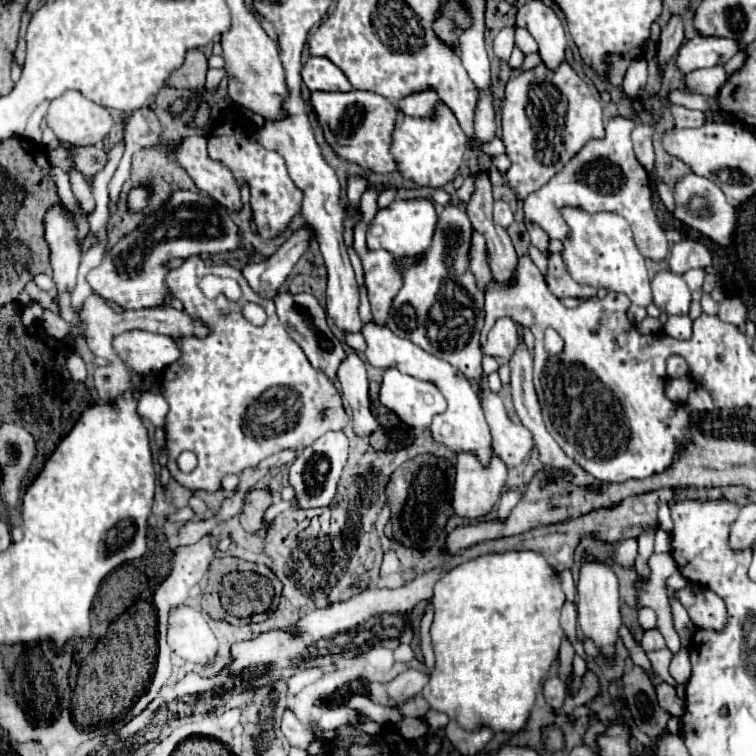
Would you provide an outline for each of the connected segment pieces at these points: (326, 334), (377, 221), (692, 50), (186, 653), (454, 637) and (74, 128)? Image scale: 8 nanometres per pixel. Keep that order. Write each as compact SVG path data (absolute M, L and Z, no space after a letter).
M278 293L276 295L276 313L280 317L280 321L286 325L288 335L302 347L302 351L306 353L308 361L312 363L312 367L324 371L332 381L336 379L336 371L338 365L346 359L346 351L342 347L342 343L334 337L334 333L330 331L328 323L326 323L326 315L324 309L320 307L320 303L316 301L314 295L308 293L300 293L300 295L292 295L292 293Z
M396 199L390 203L390 207L376 213L376 217L368 227L366 243L368 243L368 249L386 249L396 257L414 257L418 253L424 253L430 247L436 223L438 223L438 215L434 209L434 201Z
M696 35L694 39L686 41L680 47L676 55L676 65L680 67L680 71L690 73L702 67L724 65L738 51L740 51L738 41L730 41L724 37L712 37L712 35Z
M178 607L168 619L168 645L190 663L212 667L218 655L218 639L200 611Z
M508 551L466 561L446 573L434 587L434 623L430 629L436 669L422 689L422 697L434 711L446 713L466 731L488 727L492 731L518 733L526 727L536 693L542 687L552 663L558 659L562 643L560 609L564 593L558 573L534 551Z
M66 91L64 95L56 97L56 99L50 103L46 121L48 121L48 127L56 133L56 137L58 137L60 143L74 145L74 147L100 143L100 141L110 133L110 127L112 127L112 123L114 123L112 115L110 115L110 111L108 111L106 107L100 107L100 105L88 101L88 99L86 99L82 93L78 93L78 91Z

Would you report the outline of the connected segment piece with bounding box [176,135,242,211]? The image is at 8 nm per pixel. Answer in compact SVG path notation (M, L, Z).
M196 135L184 139L176 149L176 161L188 171L200 191L214 197L228 211L242 207L240 189L232 171L224 163L210 159L204 137Z

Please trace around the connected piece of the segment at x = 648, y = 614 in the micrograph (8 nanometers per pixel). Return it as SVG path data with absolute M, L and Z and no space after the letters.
M642 607L638 615L640 615L640 625L642 625L644 629L654 629L654 627L656 627L656 613L654 613L652 609Z

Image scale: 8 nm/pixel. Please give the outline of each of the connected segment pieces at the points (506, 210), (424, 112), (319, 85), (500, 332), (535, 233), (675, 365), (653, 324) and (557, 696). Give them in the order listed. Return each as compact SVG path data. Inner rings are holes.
M496 201L496 203L494 203L494 221L496 221L498 225L502 225L502 227L512 225L514 215L512 215L512 209L510 209L508 203L504 203L504 201Z
M422 91L422 93L414 93L410 97L404 97L398 103L398 109L412 117L430 117L434 111L434 105L438 101L440 101L440 97L434 91Z
M310 57L302 69L302 79L310 91L350 91L346 75L326 57Z
M500 317L488 333L488 343L482 347L484 355L510 359L518 345L516 323L510 317Z
M526 225L526 229L528 229L532 245L536 249L540 249L546 257L550 257L550 253L548 253L548 241L550 241L550 237L546 235L546 231L542 231L538 225Z
M672 355L672 357L666 361L666 375L668 375L668 377L678 377L678 379L690 379L686 361L684 361L682 357L678 357L678 355Z
M646 317L640 325L638 325L638 331L640 333L660 333L660 329L662 329L662 323L660 323L660 319L654 319L654 317Z
M552 677L544 683L544 697L546 701L554 707L554 709L560 709L566 701L566 683L558 677Z

